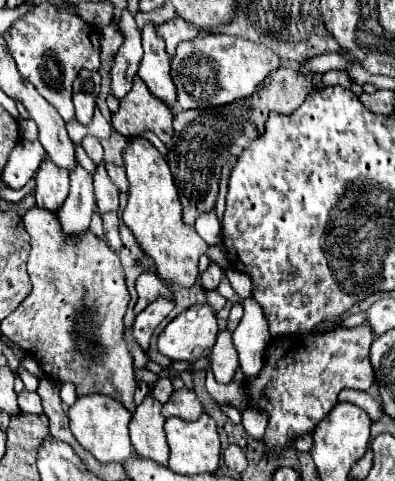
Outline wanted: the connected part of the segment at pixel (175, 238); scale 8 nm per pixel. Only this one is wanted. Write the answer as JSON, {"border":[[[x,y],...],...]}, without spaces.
{"border":[[[135,138],[133,142],[129,142],[129,148],[125,152],[125,168],[131,188],[129,202],[123,210],[121,220],[133,232],[141,250],[149,258],[153,258],[161,280],[165,280],[167,284],[177,284],[181,288],[191,288],[199,276],[197,262],[203,254],[207,254],[209,260],[219,264],[223,270],[229,266],[223,244],[205,244],[195,228],[187,228],[187,224],[183,222],[183,206],[179,202],[167,160],[147,140]]]}

